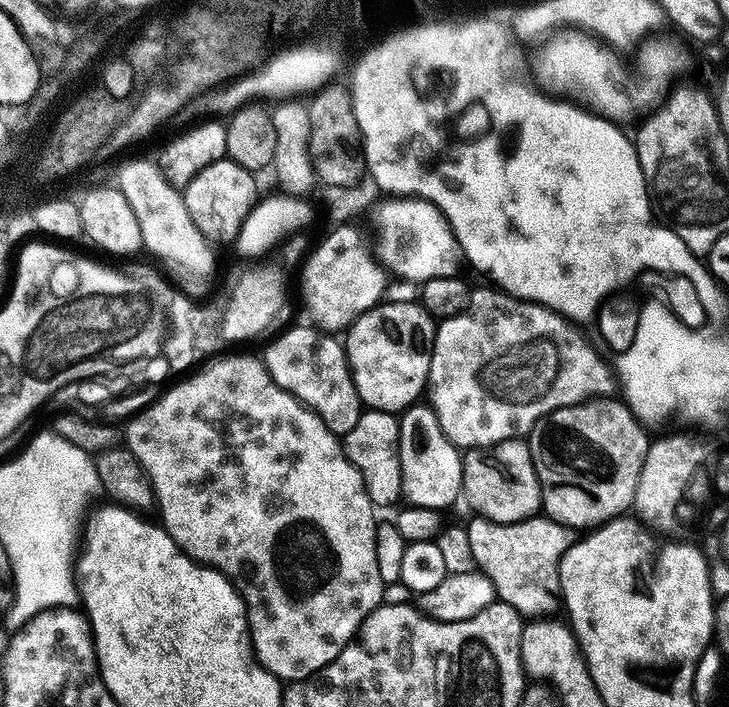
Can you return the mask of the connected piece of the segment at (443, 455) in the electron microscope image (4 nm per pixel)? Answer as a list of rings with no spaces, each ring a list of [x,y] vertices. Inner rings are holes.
[[[417,402],[411,408],[404,409],[399,421],[403,499],[414,507],[445,510],[462,496],[464,461],[461,449],[446,438],[436,411],[427,403]]]

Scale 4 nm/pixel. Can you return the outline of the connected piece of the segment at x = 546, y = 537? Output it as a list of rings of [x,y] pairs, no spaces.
[[[543,514],[534,515],[529,520],[513,524],[494,522],[487,520],[485,516],[478,515],[473,515],[471,519],[472,521],[467,521],[466,527],[470,534],[470,547],[474,553],[474,562],[478,571],[486,574],[490,582],[494,582],[497,601],[514,606],[514,610],[524,618],[544,618],[555,613],[552,611],[558,608],[560,596],[560,563],[574,539],[573,529],[549,520]]]

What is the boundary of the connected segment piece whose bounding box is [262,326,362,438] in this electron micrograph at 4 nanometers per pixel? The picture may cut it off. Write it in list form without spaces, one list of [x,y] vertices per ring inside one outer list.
[[[319,327],[288,328],[277,340],[272,340],[262,351],[262,359],[268,372],[282,390],[309,408],[335,436],[341,438],[358,422],[362,405],[354,386],[352,371],[344,345],[335,335]]]

